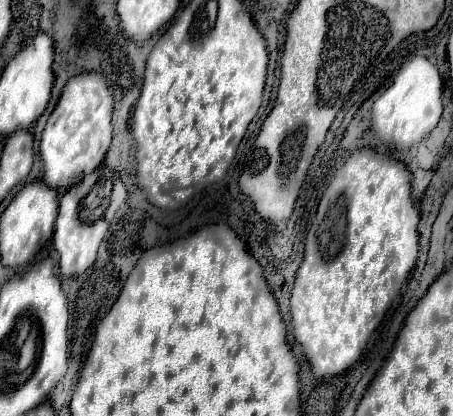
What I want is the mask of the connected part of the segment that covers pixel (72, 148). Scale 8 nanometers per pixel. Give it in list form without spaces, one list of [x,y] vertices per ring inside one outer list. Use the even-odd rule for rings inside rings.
[[[80,73],[66,81],[60,101],[42,133],[40,157],[44,163],[44,183],[52,189],[68,189],[88,173],[100,167],[112,139],[112,93],[108,91],[102,75]]]

